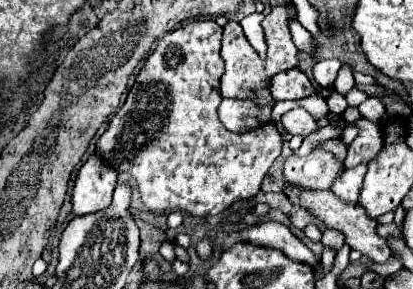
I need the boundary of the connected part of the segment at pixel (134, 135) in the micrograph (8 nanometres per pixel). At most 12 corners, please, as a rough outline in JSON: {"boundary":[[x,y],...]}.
{"boundary":[[222,27],[166,33],[96,143],[150,211],[252,199],[274,125],[232,133]]}

